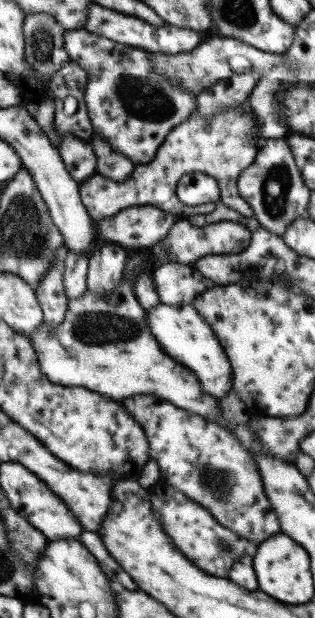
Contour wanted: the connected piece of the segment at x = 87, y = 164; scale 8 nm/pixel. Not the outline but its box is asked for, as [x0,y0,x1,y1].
[58,135,96,182]

